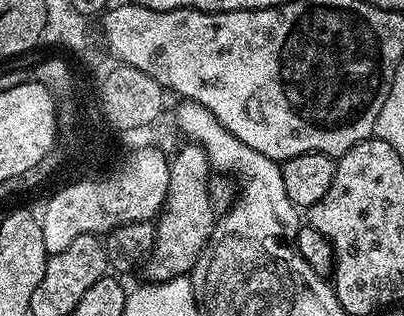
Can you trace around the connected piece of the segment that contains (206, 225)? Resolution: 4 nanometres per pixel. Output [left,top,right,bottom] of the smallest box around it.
[145,142,217,282]

